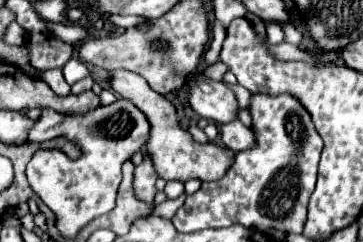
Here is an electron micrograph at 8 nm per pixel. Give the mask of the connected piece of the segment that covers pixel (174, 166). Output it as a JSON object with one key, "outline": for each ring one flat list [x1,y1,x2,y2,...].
{"outline":[[118,69,116,75,110,75,110,77,112,77,112,81,110,81,112,89,120,97,130,99,136,107,140,107,152,125,146,149,148,149,148,155,152,157,154,171,158,177,162,177,164,181,172,181,172,179,176,179,176,181,188,181,188,179,216,181,228,171,228,165,232,165,234,153,230,149,214,145,214,143,202,145,202,143,194,141,192,135,182,127,174,105,164,95,150,89,150,85,144,81,144,77,124,71,124,69]]}

